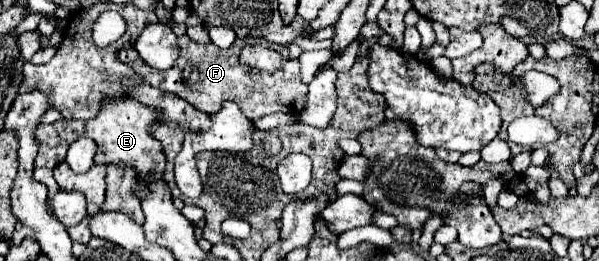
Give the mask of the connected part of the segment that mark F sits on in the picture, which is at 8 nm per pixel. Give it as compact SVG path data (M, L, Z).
M184 34L178 38L180 56L176 60L176 64L168 70L154 70L154 68L146 66L138 58L138 52L134 48L122 48L118 52L118 58L120 58L120 62L132 66L134 72L146 84L160 88L164 92L176 94L178 98L190 102L196 110L206 112L206 114L214 114L214 110L220 108L222 100L234 100L240 106L242 114L246 114L250 120L256 120L260 116L274 114L274 112L286 112L286 114L300 112L304 108L304 98L308 94L308 88L300 80L298 60L286 60L282 64L282 68L278 68L276 72L262 72L262 70L250 68L246 64L240 64L238 58L240 58L242 44L246 44L246 42L238 38L238 42L232 48L220 50L214 44L198 46L194 40L190 40Z

